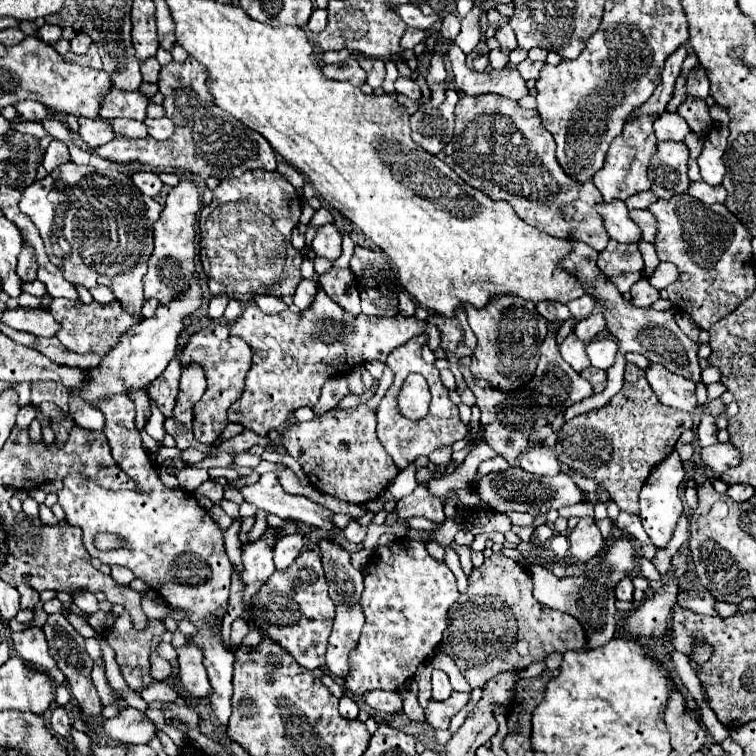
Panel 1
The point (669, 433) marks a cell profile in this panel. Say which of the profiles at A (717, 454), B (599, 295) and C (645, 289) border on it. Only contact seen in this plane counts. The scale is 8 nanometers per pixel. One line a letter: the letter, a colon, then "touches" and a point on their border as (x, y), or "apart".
A: apart
B: touches (592, 409)
C: apart

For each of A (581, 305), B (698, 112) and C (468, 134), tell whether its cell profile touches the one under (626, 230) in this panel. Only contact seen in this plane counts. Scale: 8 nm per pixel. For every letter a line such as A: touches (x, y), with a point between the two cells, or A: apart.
A: apart
B: apart
C: touches (603, 219)

